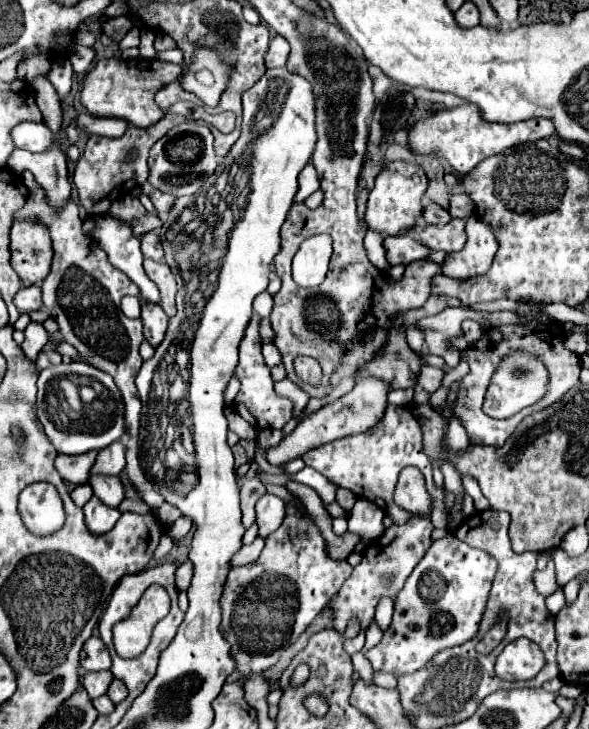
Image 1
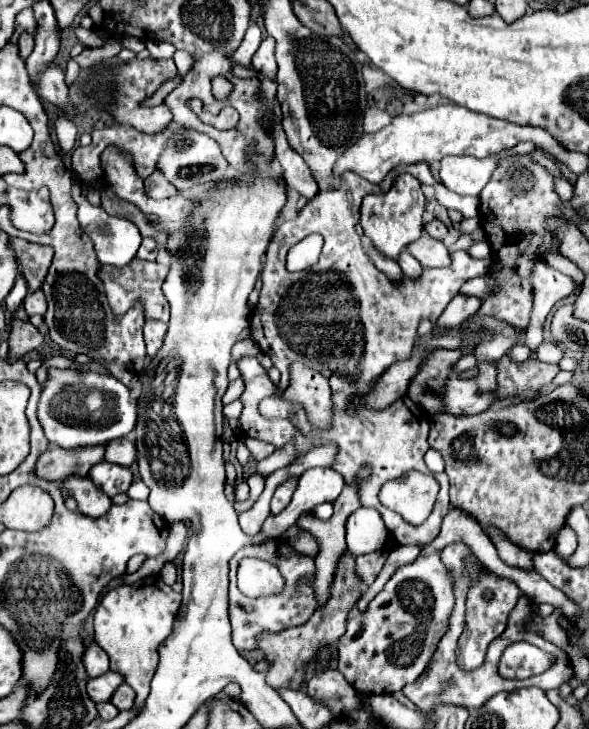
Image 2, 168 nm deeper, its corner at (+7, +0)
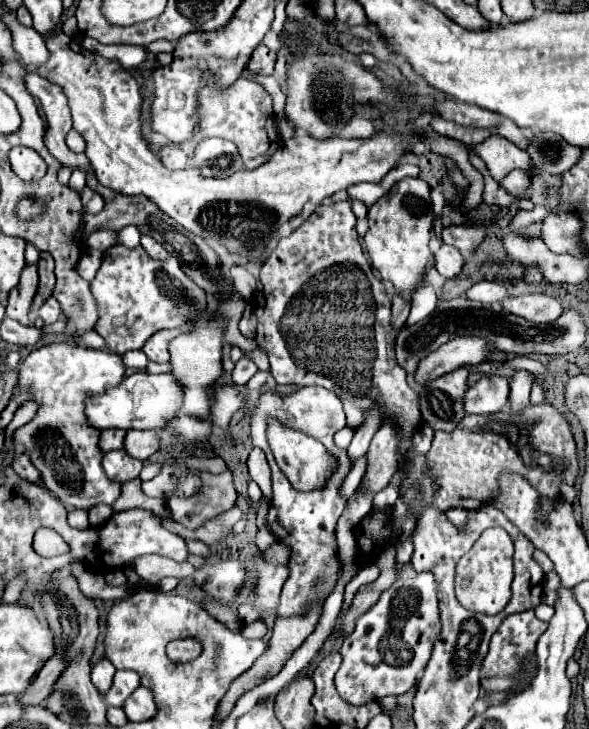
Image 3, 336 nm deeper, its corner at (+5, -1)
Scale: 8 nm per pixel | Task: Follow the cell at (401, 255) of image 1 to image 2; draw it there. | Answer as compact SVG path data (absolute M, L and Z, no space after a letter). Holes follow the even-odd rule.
M422 235L420 239L416 239L416 243L410 243L406 251L416 257L424 267L446 267L450 263L448 249L444 247L444 243L428 235Z

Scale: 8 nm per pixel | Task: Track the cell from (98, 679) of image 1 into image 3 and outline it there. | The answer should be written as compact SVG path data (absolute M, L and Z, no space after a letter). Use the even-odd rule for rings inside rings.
M118 670L114 674L114 682L112 688L108 690L108 694L104 696L104 702L108 706L118 706L122 708L126 698L140 686L140 676L132 670Z

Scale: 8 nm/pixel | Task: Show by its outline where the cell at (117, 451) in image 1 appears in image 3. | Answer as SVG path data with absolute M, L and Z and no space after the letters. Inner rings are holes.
M128 430L124 448L128 450L130 456L148 460L154 452L158 452L162 446L162 438L156 430Z

